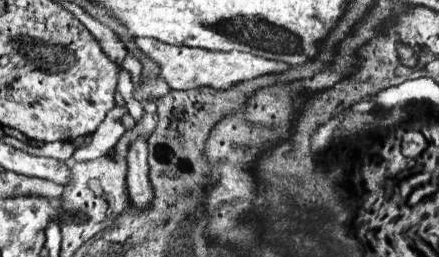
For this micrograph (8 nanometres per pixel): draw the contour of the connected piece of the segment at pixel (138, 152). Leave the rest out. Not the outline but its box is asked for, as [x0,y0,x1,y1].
[127,139,153,209]

